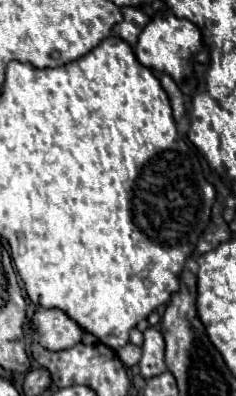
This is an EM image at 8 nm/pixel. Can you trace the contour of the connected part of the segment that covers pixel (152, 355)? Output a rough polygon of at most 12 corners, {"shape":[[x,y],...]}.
{"shape":[[156,327],[144,331],[140,375],[166,371],[164,337]]}

